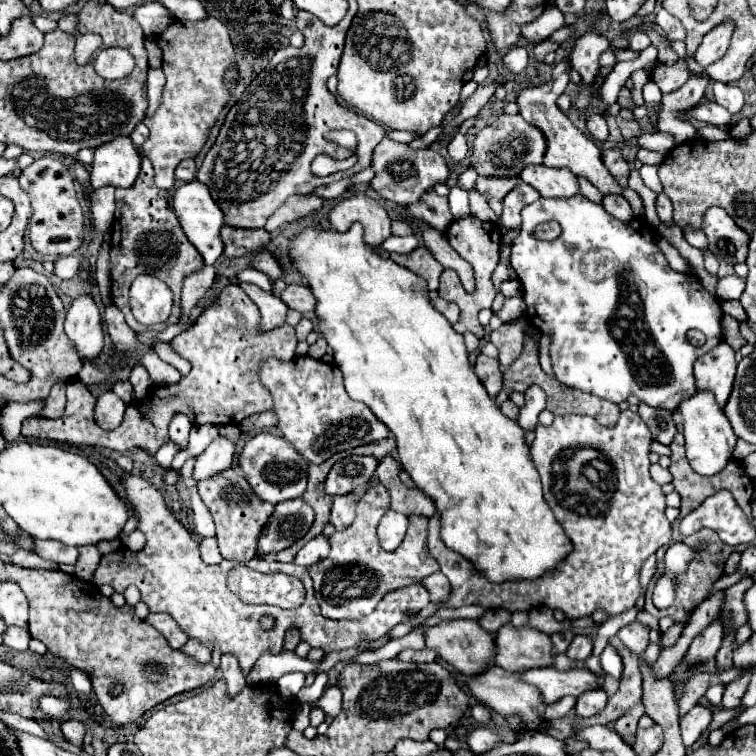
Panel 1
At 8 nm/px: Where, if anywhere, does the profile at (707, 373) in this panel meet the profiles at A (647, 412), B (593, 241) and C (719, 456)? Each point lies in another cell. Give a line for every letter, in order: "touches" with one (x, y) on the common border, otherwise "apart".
A: apart
B: touches (697, 358)
C: touches (713, 395)

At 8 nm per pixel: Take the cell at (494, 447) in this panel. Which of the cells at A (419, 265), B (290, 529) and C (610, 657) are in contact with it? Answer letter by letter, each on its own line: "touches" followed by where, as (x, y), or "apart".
A: touches (404, 267)
B: apart
C: apart

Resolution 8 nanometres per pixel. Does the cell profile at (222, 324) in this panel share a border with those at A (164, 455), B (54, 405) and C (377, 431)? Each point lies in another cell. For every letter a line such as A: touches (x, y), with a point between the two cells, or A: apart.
A: touches (160, 447)
B: touches (64, 407)
C: touches (265, 385)

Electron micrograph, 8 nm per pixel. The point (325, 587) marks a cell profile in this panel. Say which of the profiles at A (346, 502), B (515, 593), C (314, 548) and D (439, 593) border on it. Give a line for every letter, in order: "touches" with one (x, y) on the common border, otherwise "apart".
A: touches (352, 521)
B: touches (427, 546)
C: touches (324, 557)
D: touches (429, 574)

